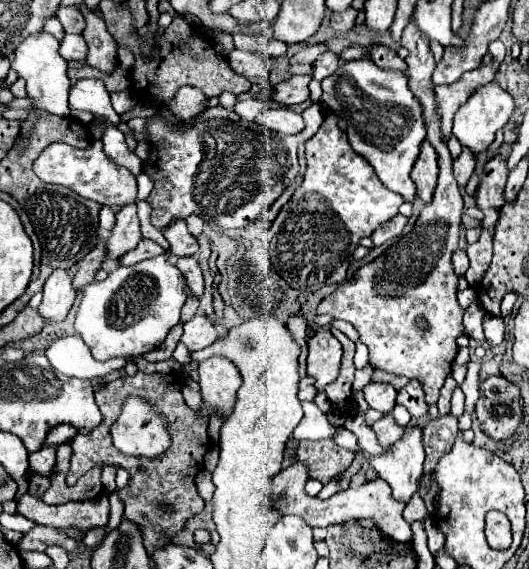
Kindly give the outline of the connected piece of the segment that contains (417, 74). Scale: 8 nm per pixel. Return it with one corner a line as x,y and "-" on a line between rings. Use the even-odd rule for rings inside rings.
412,20
404,28
402,46
410,52
406,56
408,86
414,98
422,104
428,140
438,152
440,176
434,198
420,212
412,232
402,236
376,260
358,268
352,280
340,284
318,304
316,312
350,322
358,330
360,342
370,350
372,368
418,380
422,384
426,404
432,406
438,400
438,390
442,388
458,352
454,340
462,334
462,308
456,302
458,276
452,266
452,252
458,248
460,234
462,194
452,176
452,156
440,130
440,114
432,82
432,70
436,62
428,48
428,38
416,28
-
418,316
426,318
428,330
422,332
414,326

